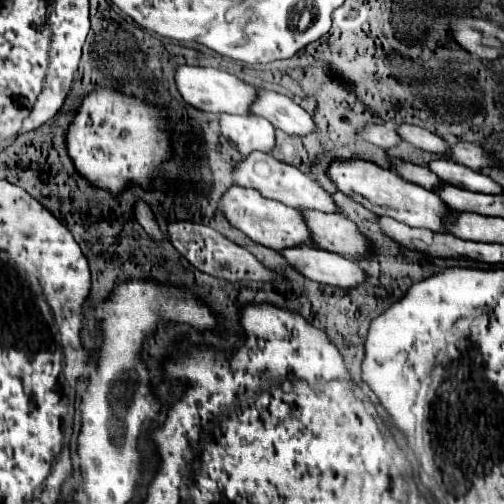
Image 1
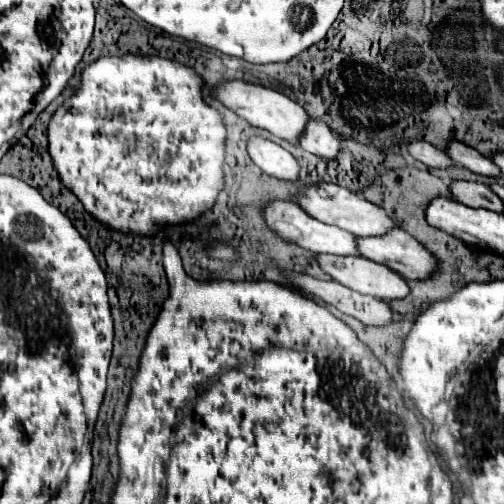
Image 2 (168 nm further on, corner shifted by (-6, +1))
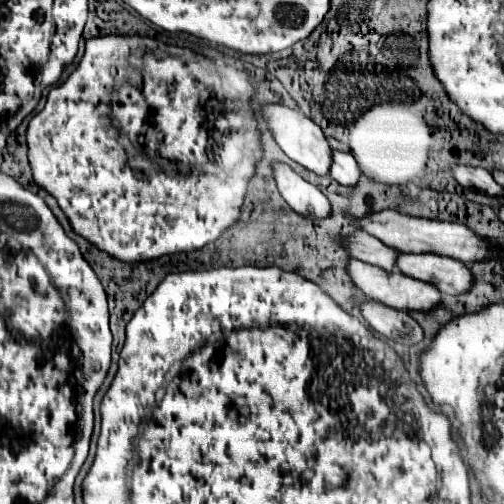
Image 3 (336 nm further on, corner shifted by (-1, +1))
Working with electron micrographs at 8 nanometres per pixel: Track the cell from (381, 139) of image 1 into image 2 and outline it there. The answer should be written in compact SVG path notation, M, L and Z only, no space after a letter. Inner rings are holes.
M416 141L416 143L408 143L406 151L416 159L422 161L426 167L432 169L446 169L446 167L454 167L456 163L448 157L448 153L436 149L434 145L426 143L426 141Z

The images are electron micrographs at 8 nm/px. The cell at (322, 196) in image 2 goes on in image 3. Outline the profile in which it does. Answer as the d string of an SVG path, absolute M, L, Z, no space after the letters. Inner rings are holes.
M385 209L385 211L379 211L379 213L371 213L367 217L355 219L355 225L359 225L359 229L377 237L385 245L393 245L393 249L399 249L399 251L405 251L405 253L431 251L431 253L449 255L449 257L459 259L463 263L481 261L481 259L491 255L489 245L483 243L475 233L471 233L461 223L447 223L447 221L437 221L437 219L419 219L419 217L405 215L397 209Z

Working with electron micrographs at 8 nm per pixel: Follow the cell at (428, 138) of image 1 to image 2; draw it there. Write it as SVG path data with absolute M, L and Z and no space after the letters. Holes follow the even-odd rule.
M452 143L448 149L448 155L462 167L478 173L478 175L488 175L488 177L500 177L500 169L492 163L492 159L480 155L476 149L470 149L462 143Z

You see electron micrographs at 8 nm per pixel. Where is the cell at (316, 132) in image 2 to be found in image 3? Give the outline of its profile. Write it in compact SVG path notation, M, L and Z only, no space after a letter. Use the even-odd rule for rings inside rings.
M331 151L331 173L329 173L339 185L355 185L361 171L357 167L357 161L351 153L343 151Z

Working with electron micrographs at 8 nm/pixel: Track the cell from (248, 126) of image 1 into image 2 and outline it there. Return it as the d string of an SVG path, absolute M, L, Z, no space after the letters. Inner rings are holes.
M252 137L248 143L250 159L270 177L280 181L298 183L300 181L300 165L298 161L274 141L266 141L262 137Z

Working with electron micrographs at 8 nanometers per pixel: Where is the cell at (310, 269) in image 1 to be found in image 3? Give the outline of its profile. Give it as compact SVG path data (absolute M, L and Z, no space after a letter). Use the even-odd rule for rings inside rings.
M349 259L345 269L347 269L347 275L353 281L353 285L359 287L369 299L379 299L385 305L401 309L401 311L411 311L411 309L423 309L423 311L427 311L427 309L433 309L439 303L439 299L441 299L437 287L433 287L429 283L423 283L423 281L417 281L417 279L411 279L411 277L399 273L399 271L387 273L381 267L367 265L367 263L357 261L357 259Z

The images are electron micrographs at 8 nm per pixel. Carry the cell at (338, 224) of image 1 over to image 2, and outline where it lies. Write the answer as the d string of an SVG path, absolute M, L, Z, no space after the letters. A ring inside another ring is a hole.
M406 231L388 237L360 237L360 253L384 263L408 281L424 281L438 269L438 259Z

